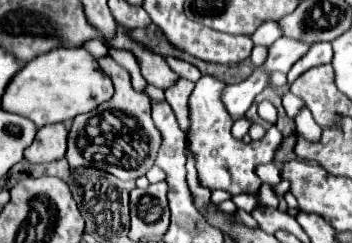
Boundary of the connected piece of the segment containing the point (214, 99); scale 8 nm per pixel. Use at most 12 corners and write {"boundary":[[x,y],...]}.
{"boundary":[[212,75],[188,99],[186,147],[210,191],[258,193],[282,133],[244,143]]}

